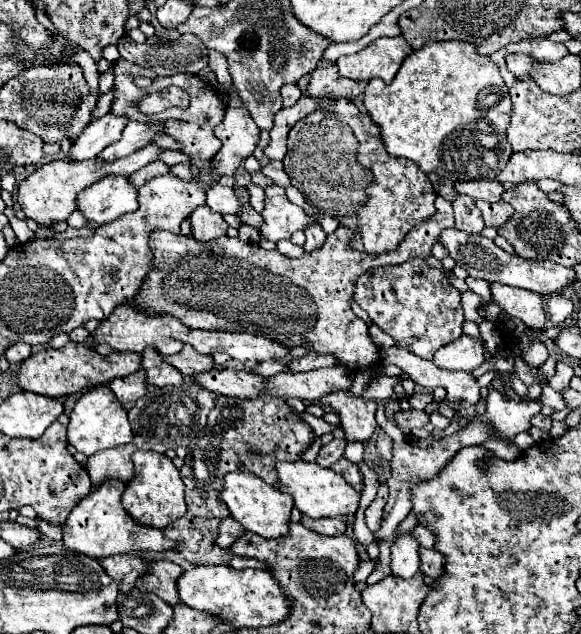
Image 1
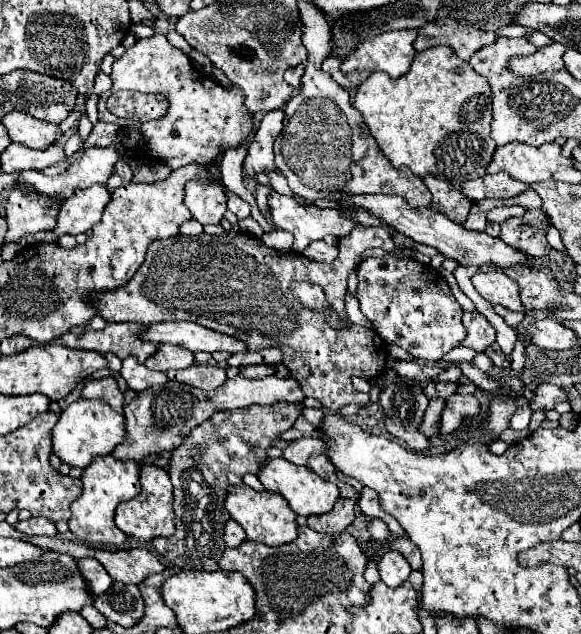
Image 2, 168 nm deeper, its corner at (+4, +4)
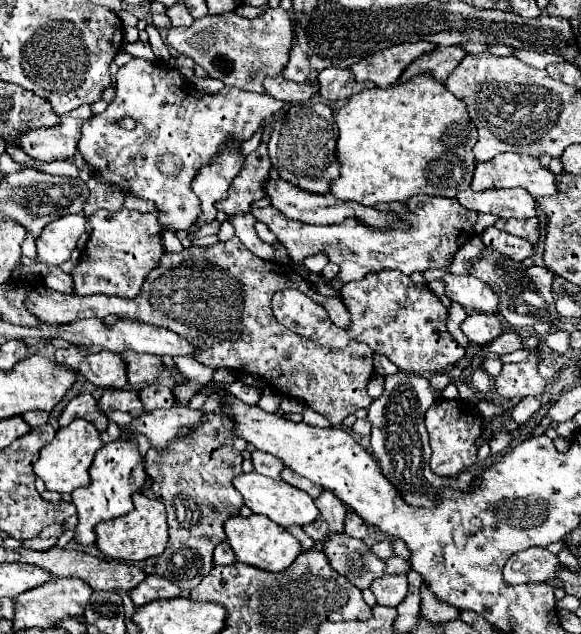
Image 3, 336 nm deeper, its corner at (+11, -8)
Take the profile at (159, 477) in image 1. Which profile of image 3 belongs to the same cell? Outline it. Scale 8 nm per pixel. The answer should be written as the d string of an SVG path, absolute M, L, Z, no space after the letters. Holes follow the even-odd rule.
M141 492L133 494L135 510L113 518L109 522L97 524L97 548L113 560L125 562L141 562L151 556L161 556L167 544L167 522L165 522L165 506L157 498L147 498Z

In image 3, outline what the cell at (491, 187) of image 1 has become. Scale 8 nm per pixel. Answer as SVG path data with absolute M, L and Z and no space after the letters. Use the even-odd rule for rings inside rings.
M467 188L457 194L461 206L477 212L489 212L499 218L531 218L537 216L535 200L523 188L493 188L473 192Z

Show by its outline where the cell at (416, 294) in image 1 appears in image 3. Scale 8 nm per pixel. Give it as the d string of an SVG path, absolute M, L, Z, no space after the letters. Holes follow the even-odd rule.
M371 272L363 280L349 282L343 286L343 302L351 314L349 328L355 330L355 340L387 356L399 370L437 374L465 356L465 350L447 330L447 308L443 302L427 284L415 284L403 272Z

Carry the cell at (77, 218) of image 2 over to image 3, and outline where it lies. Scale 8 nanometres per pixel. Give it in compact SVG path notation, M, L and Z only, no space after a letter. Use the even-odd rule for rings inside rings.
M69 214L47 224L41 236L35 240L39 262L61 266L69 260L79 236L85 232L85 214Z

